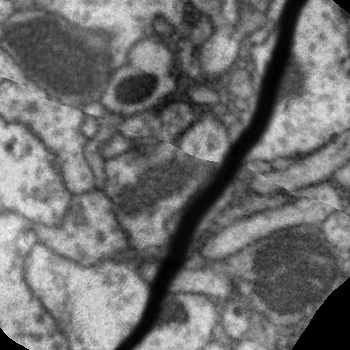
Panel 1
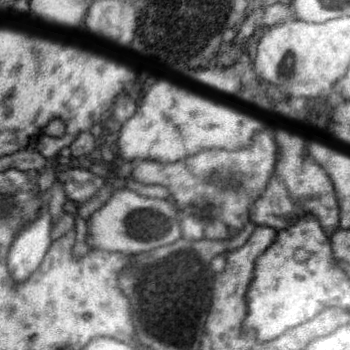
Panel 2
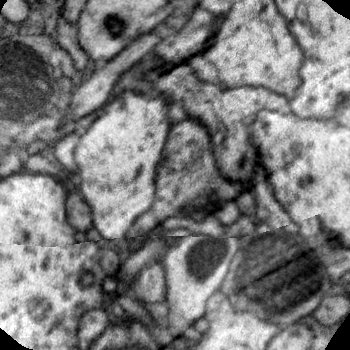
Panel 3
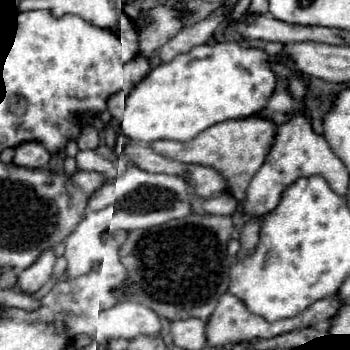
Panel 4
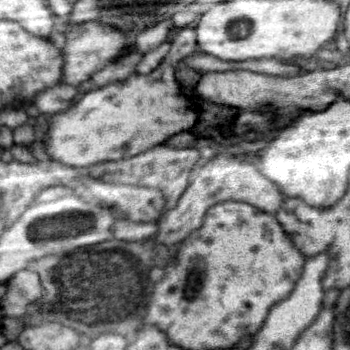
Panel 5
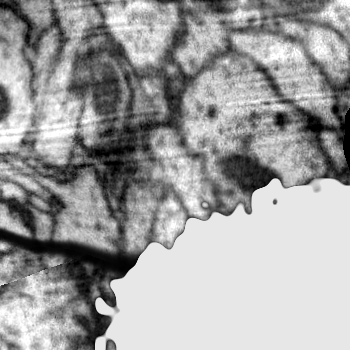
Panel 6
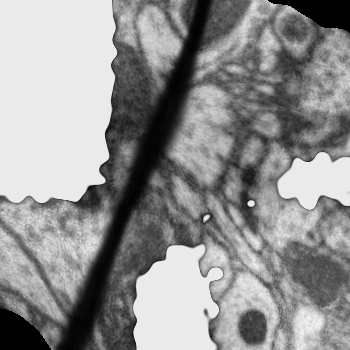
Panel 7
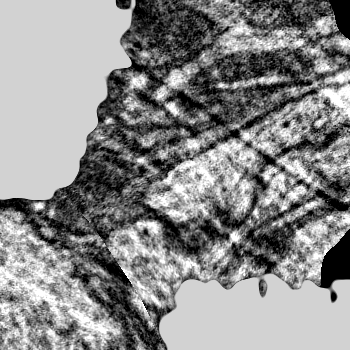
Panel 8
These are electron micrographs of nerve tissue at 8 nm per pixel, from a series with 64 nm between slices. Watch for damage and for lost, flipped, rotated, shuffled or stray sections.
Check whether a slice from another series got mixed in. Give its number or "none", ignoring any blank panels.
8

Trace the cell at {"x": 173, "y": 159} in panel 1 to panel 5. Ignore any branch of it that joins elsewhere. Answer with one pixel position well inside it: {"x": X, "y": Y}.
{"x": 170, "y": 169}

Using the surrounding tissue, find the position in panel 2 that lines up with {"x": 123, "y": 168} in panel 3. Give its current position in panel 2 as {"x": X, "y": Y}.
{"x": 194, "y": 111}

